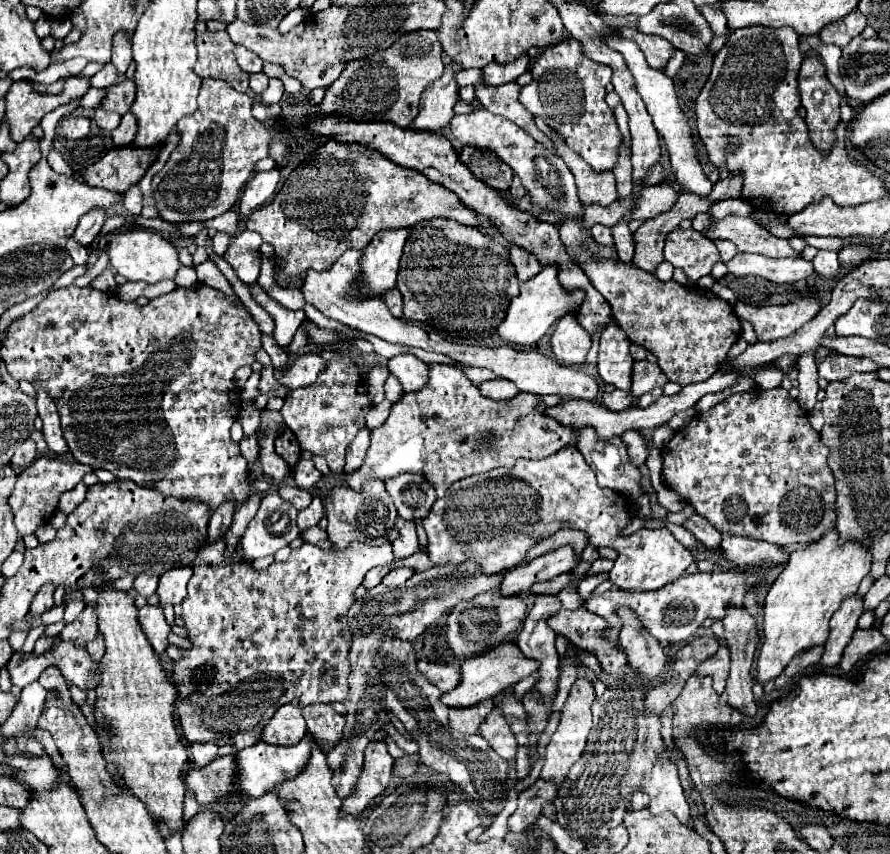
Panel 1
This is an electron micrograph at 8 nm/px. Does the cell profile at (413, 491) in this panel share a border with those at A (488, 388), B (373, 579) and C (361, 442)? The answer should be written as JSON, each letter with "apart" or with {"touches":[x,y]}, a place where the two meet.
{"A":"apart","B":"apart","C":"apart"}

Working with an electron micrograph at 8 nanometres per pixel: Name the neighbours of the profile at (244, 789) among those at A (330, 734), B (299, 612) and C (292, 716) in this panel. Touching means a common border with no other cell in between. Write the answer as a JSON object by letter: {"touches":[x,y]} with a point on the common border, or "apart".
{"A":{"touches":[312,737]},"B":{"touches":[248,747]},"C":{"touches":[283,745]}}

